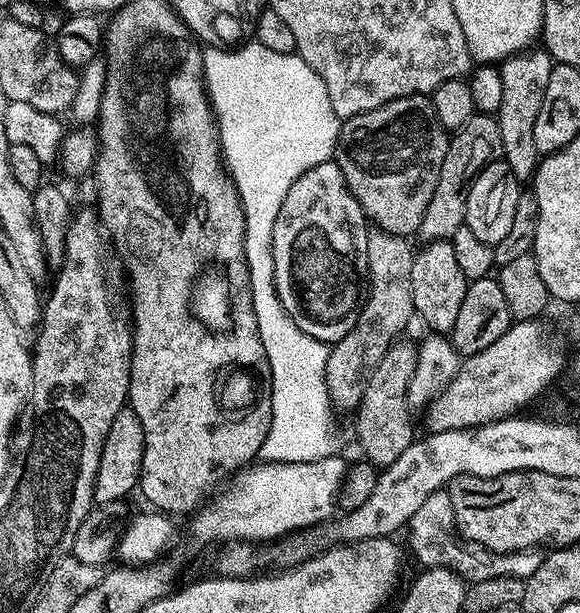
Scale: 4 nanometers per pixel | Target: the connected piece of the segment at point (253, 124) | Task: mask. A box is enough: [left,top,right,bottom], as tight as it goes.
[202,42,340,464]

